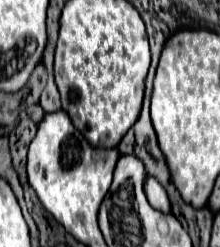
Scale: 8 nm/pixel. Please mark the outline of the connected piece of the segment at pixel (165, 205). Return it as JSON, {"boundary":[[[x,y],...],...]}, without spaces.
{"boundary":[[[152,177],[146,181],[144,187],[146,187],[146,197],[148,197],[150,205],[162,213],[170,213],[170,201],[168,201],[164,187],[158,181],[154,181]]]}

